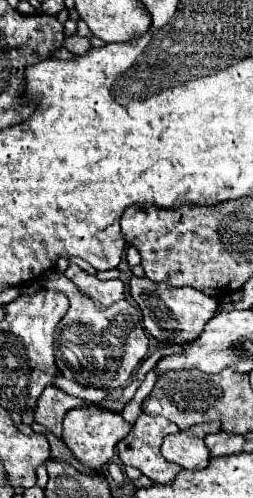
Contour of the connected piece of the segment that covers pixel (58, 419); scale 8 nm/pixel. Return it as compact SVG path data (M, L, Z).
M49 386L43 390L37 408L35 408L35 422L49 428L57 438L61 438L61 426L63 426L63 416L71 408L87 406L85 400L75 398L65 394L63 390Z

